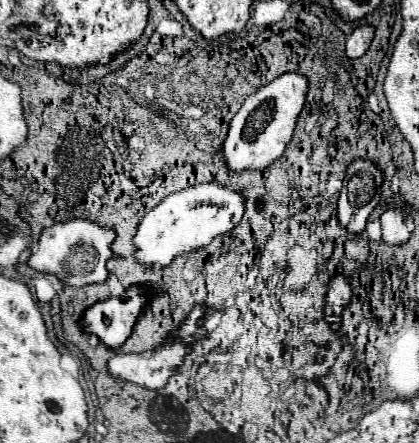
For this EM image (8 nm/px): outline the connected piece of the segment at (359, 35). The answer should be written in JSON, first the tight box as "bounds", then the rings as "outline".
{"bounds":[346,25,374,59],"outline":[[[370,25],[358,27],[358,29],[348,37],[348,41],[346,41],[346,57],[356,59],[356,57],[364,55],[366,49],[370,47],[372,35],[374,35],[374,29],[372,29]]]}

